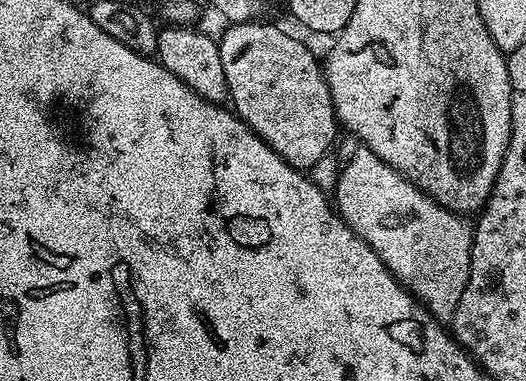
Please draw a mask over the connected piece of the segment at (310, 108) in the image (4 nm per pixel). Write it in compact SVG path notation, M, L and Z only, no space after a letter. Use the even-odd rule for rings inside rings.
M250 22L248 24L229 24L226 32L219 36L221 46L221 57L223 58L223 71L227 73L227 86L229 87L229 100L231 101L232 111L236 112L237 117L246 124L252 132L271 146L279 158L283 158L293 168L311 170L321 158L330 155L331 147L337 140L339 125L337 115L333 112L333 106L329 102L329 87L325 84L325 73L320 59L313 57L313 52L301 40L296 40L289 32L284 32L281 28L276 28L273 24L259 24L260 22Z

